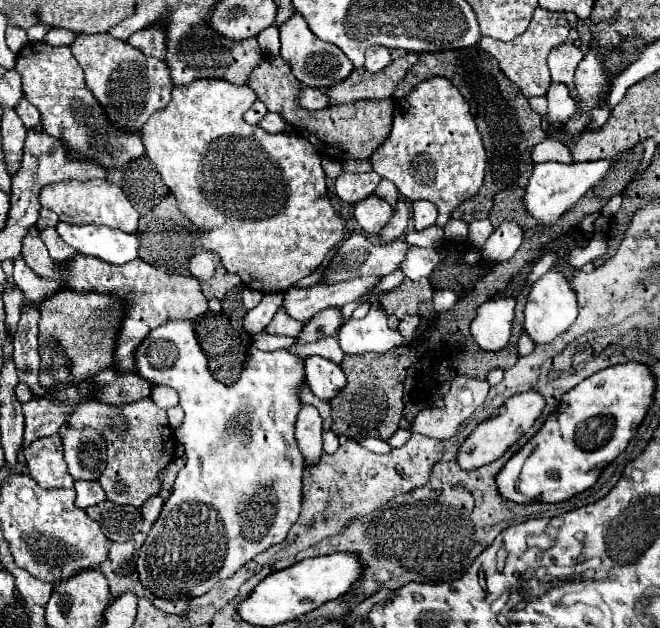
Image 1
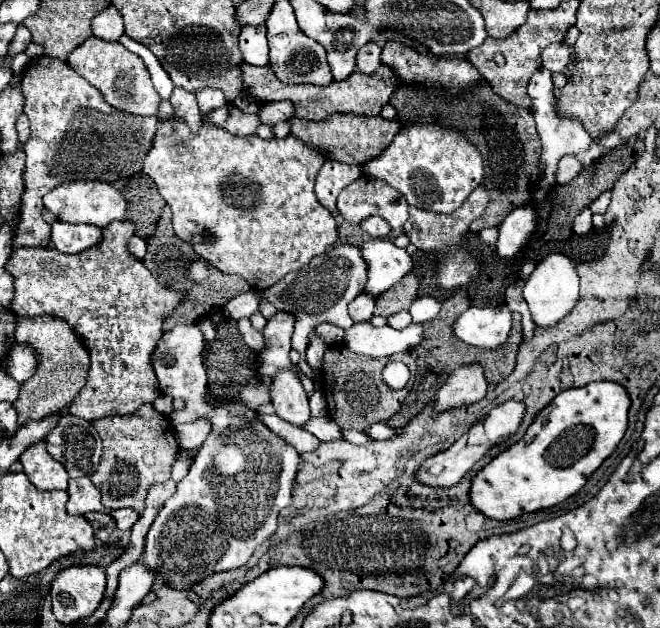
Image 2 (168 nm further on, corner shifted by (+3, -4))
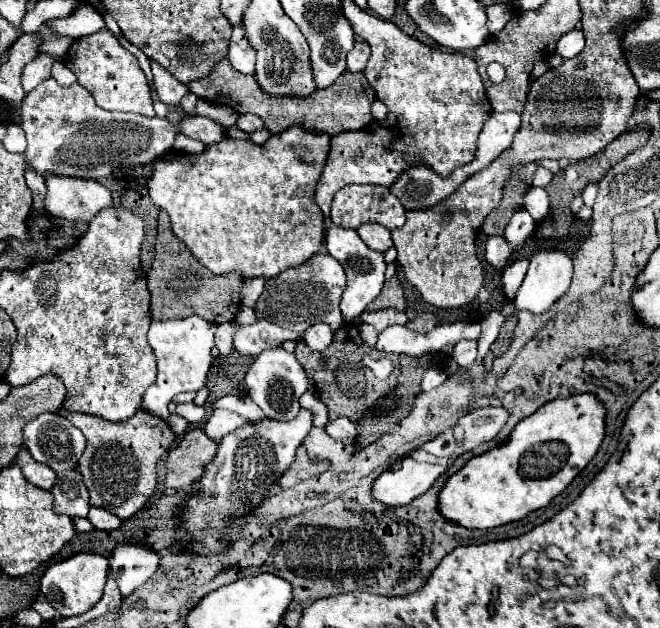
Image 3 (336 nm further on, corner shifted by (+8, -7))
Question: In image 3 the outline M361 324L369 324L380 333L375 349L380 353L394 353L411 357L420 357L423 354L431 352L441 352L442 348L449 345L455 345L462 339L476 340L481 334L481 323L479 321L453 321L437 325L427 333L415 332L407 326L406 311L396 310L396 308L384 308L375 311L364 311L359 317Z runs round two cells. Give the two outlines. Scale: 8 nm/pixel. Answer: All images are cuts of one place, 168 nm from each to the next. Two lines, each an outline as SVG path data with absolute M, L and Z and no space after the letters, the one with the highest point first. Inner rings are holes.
M384 308L375 311L364 311L359 317L361 324L369 324L374 326L378 332L382 332L384 328L388 328L393 324L407 325L406 311L396 310L396 308Z
M469 320L445 322L427 333L415 332L407 325L393 324L379 333L375 349L380 353L420 357L431 352L441 352L445 346L455 345L462 339L478 341L481 323Z

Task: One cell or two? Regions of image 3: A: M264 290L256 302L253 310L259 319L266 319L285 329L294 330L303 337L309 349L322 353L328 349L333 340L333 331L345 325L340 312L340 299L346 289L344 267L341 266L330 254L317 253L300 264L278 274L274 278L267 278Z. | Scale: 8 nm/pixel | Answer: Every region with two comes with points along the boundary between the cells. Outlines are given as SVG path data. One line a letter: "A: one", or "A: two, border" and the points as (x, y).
A: two, border (332, 331), (326, 322), (318, 320), (302, 335)

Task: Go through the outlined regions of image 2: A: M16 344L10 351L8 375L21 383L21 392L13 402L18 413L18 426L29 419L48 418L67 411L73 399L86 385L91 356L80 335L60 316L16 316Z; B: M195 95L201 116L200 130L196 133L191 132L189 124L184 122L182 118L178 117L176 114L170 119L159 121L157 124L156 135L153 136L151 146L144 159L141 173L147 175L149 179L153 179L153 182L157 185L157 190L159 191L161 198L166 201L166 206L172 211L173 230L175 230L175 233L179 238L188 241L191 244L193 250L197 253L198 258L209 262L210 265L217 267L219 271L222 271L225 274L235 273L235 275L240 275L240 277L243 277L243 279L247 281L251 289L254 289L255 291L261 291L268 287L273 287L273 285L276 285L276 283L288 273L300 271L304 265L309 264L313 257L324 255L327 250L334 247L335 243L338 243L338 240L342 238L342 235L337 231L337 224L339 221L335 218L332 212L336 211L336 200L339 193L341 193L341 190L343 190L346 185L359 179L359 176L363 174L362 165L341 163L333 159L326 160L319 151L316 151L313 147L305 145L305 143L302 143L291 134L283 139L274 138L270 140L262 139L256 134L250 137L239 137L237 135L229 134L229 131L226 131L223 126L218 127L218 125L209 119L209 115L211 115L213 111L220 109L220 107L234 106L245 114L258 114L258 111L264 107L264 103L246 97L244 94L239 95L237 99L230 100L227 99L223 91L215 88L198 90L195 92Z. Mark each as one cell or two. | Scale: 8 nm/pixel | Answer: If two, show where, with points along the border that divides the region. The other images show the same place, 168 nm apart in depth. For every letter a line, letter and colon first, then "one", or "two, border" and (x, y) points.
A: two, border (16, 343), (19, 342), (30, 346), (36, 360), (33, 374), (21, 384)
B: two, border (325, 159), (315, 177), (313, 190), (318, 201), (331, 212)

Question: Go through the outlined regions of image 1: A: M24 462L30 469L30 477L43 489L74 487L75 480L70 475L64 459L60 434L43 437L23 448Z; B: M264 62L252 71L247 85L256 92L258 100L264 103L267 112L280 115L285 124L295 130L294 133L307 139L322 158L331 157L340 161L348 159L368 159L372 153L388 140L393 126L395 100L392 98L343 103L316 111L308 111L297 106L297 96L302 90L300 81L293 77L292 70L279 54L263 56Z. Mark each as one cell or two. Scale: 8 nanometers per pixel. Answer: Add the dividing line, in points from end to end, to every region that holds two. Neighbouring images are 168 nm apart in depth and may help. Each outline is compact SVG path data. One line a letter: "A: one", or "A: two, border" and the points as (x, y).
A: one
B: one

